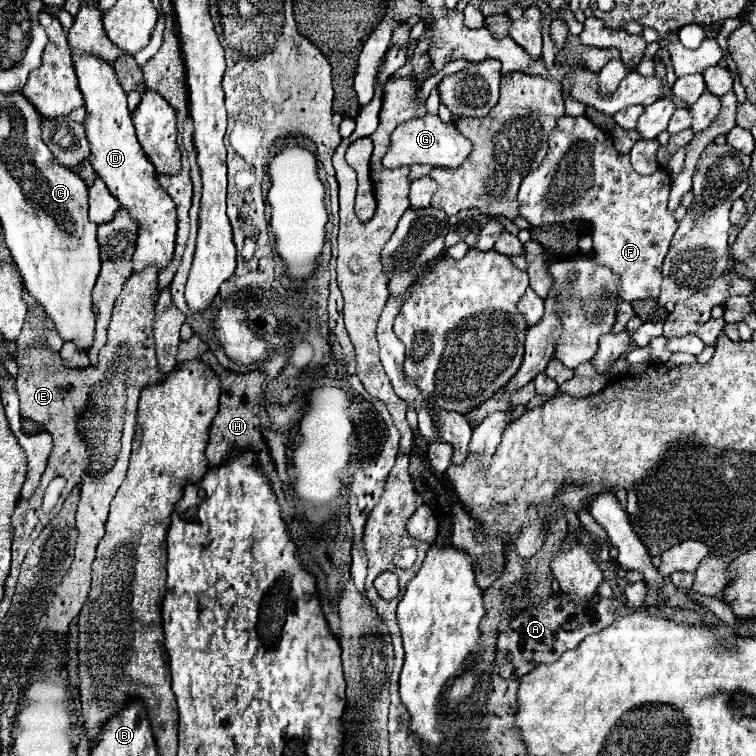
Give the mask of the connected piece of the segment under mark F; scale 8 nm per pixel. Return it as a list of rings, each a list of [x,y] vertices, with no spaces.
[[[564,115],[564,117],[558,119],[556,127],[554,127],[552,133],[550,133],[550,149],[548,149],[546,159],[542,161],[542,165],[540,165],[534,173],[526,175],[526,179],[522,181],[520,191],[518,191],[518,203],[520,203],[520,217],[524,217],[526,221],[530,221],[532,227],[552,225],[552,223],[572,223],[572,221],[580,221],[580,219],[582,219],[582,221],[590,221],[590,223],[592,223],[592,237],[594,237],[594,255],[596,255],[598,263],[610,267],[614,273],[618,273],[618,275],[622,277],[622,279],[620,279],[620,287],[622,287],[622,289],[620,289],[620,299],[632,303],[632,301],[636,301],[636,299],[658,299],[658,295],[660,295],[662,261],[664,261],[664,257],[666,257],[666,253],[668,253],[668,245],[670,245],[670,241],[672,241],[672,235],[674,235],[674,231],[678,229],[676,219],[674,219],[674,217],[670,215],[670,211],[666,209],[666,205],[668,205],[668,193],[670,193],[670,176],[665,168],[659,167],[652,175],[648,175],[648,177],[638,175],[638,173],[632,169],[629,155],[621,155],[618,153],[616,147],[614,147],[614,143],[612,143],[612,139],[610,139],[610,135],[606,135],[600,127],[596,127],[586,115],[580,115],[580,117],[568,117],[568,115]]]

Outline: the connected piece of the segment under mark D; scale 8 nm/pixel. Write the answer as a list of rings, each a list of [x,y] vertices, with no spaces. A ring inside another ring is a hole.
[[[72,51],[74,69],[78,77],[78,87],[84,95],[86,107],[86,135],[90,141],[90,163],[96,173],[104,179],[112,195],[120,201],[120,205],[138,221],[138,243],[132,257],[134,271],[142,271],[148,265],[156,265],[164,269],[172,261],[174,239],[176,239],[176,209],[174,201],[160,187],[154,165],[144,155],[132,125],[132,117],[126,105],[126,93],[114,73],[104,59],[92,53]]]

